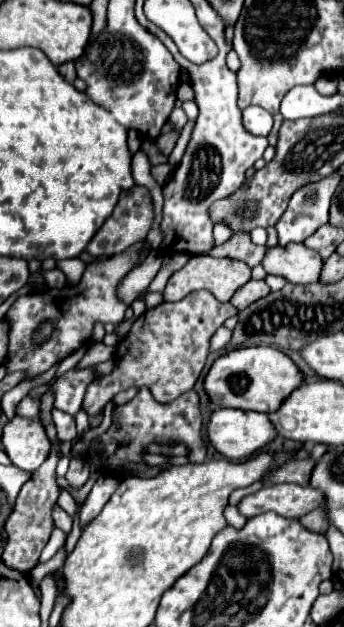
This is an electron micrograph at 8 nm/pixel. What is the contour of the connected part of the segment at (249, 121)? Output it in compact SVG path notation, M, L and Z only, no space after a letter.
M248 106L242 110L244 128L256 136L268 136L272 130L272 114L260 106Z

